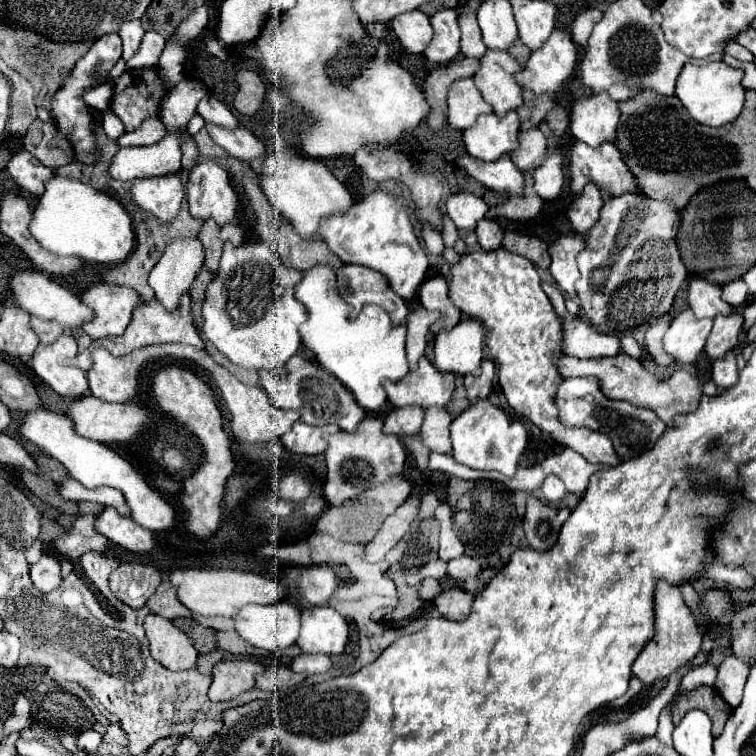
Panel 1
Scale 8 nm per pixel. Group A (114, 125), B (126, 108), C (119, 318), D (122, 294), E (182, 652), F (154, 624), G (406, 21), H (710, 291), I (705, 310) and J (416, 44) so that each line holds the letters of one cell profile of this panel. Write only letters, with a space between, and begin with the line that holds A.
A
B
C D
E F
G J
H I

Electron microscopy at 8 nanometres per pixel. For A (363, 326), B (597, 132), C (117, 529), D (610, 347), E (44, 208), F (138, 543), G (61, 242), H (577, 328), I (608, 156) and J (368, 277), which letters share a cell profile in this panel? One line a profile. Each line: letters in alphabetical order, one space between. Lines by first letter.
A
B
C F
D H
E G
I
J

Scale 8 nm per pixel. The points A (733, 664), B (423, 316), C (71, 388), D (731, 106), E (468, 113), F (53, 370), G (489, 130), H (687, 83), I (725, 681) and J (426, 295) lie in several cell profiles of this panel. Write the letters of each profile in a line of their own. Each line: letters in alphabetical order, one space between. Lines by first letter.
A I
B
C F
D H
E
G
J

